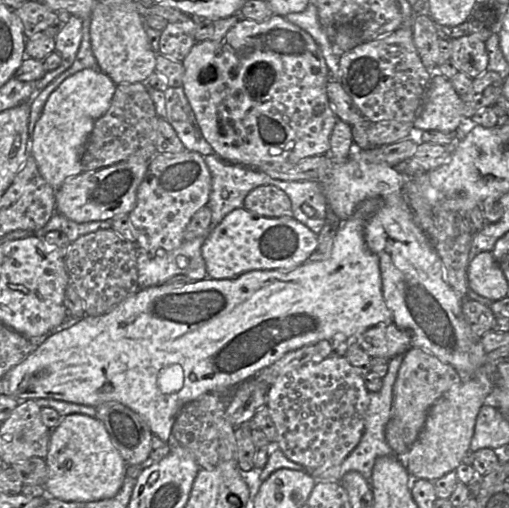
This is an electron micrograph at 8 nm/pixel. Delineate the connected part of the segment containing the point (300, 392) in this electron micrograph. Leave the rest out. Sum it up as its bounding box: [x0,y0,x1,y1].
[266,354,368,469]

